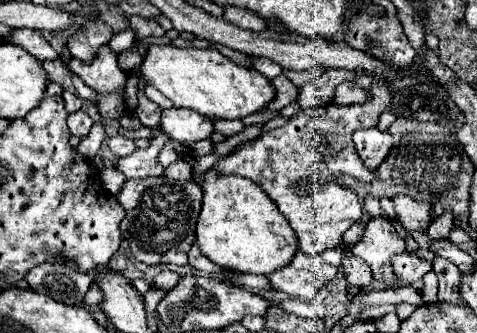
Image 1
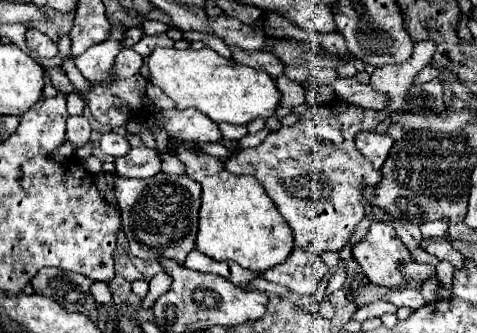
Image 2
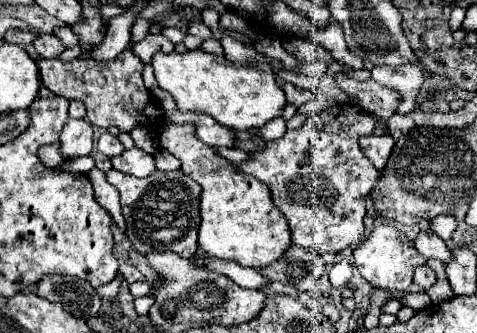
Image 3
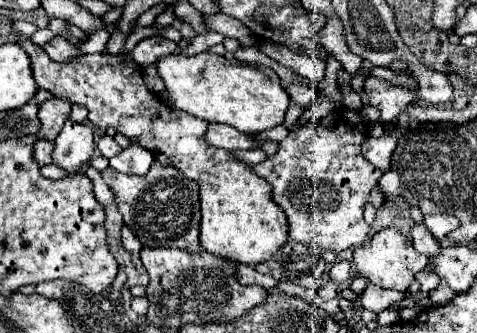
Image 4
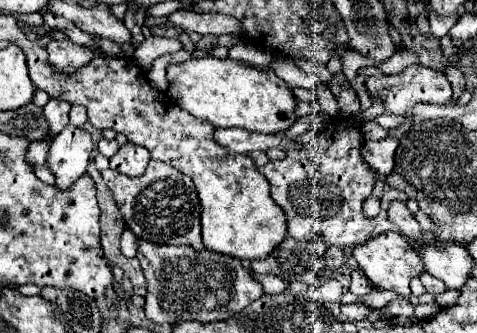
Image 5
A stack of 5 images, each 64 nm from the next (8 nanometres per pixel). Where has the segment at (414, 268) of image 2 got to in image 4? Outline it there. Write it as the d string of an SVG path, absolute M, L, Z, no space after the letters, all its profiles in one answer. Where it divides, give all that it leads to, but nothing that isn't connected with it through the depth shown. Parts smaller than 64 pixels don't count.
M422 270L422 272L418 272L416 274L416 280L418 280L418 284L420 284L420 292L430 292L430 290L434 290L436 286L438 286L438 282L440 282L440 278L432 272L432 270Z

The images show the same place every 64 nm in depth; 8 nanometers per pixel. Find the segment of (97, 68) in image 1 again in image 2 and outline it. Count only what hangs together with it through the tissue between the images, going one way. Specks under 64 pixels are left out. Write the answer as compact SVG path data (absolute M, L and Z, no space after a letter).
M116 24L112 28L112 36L108 40L104 40L102 44L86 50L86 54L74 58L76 68L82 72L82 76L86 80L90 80L92 84L102 84L102 82L110 82L112 80L112 62L116 58L116 54L122 50L122 46L118 44L118 40L122 40L124 28L120 24Z

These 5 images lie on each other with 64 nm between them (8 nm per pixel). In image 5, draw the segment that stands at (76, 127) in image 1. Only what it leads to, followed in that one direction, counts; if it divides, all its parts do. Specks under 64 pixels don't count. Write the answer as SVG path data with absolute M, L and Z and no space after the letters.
M68 124L50 144L48 152L48 168L56 174L56 186L68 188L76 182L90 162L92 154L92 136L84 128L76 128Z

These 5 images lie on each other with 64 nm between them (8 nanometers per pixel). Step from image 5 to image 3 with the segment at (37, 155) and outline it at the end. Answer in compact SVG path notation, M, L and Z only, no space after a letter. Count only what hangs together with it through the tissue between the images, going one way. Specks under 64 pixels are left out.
M50 144L50 146L40 148L38 156L40 156L40 160L42 160L46 166L50 166L50 168L58 168L58 166L62 166L62 164L66 162L64 156L60 156L60 146L58 146L58 144Z

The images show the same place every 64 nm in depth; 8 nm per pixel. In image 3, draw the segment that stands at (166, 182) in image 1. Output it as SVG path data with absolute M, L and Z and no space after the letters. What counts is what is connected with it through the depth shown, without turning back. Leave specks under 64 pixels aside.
M116 170L106 172L108 182L120 192L122 214L126 220L126 238L142 256L148 252L176 252L190 258L198 248L200 224L200 186L184 172L160 172L146 178L134 178Z

